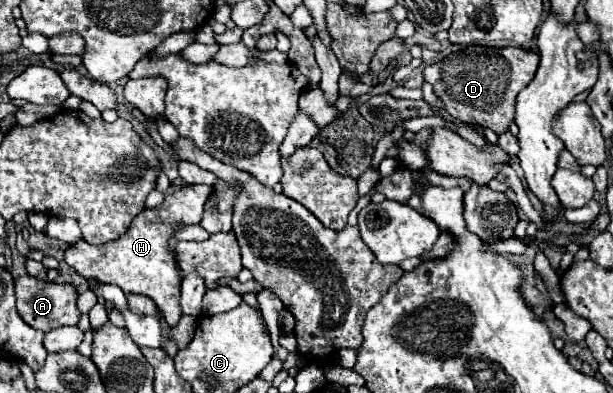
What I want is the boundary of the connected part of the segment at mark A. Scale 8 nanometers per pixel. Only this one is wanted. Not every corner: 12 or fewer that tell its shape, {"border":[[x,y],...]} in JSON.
{"border":[[30,275],[16,279],[16,307],[34,329],[80,319],[78,291]]}

